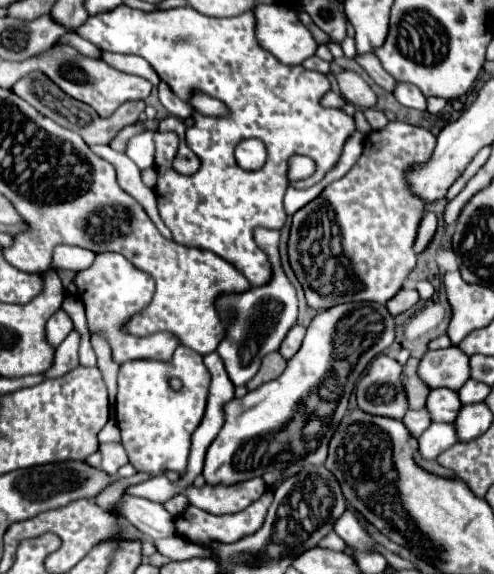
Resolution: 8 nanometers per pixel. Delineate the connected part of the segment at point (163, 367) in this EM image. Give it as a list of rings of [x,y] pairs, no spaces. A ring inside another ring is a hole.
[[[180,346],[172,360],[158,362],[158,360],[132,360],[124,362],[118,372],[118,396],[116,396],[116,422],[122,432],[122,444],[130,458],[130,464],[136,466],[138,472],[148,472],[152,476],[160,476],[166,470],[176,470],[182,474],[186,470],[188,452],[190,452],[190,438],[192,432],[202,422],[208,398],[210,374],[202,362],[202,356],[186,346]],[[170,378],[180,378],[182,388],[172,390]]]

